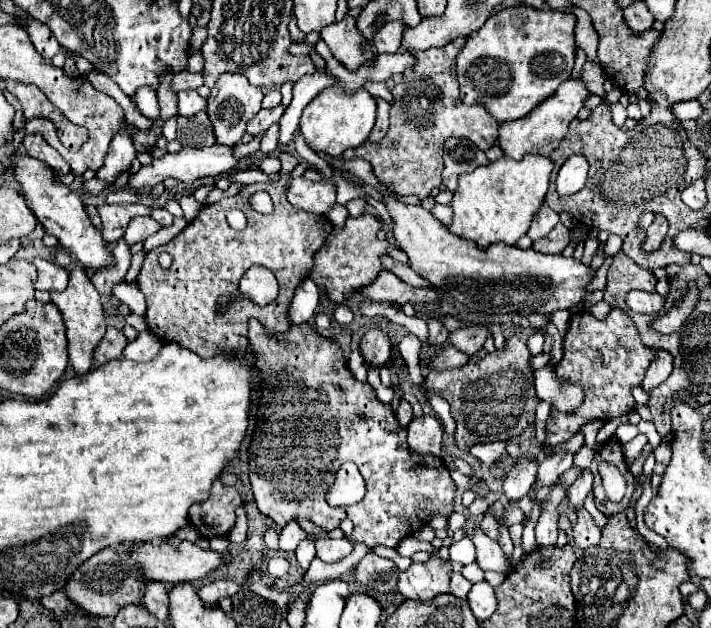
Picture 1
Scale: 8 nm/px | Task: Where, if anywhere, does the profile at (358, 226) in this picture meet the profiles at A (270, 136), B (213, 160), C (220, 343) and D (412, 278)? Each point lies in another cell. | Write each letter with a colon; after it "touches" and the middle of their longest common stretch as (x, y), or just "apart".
A: apart
B: apart
C: touches (317, 250)
D: touches (391, 258)

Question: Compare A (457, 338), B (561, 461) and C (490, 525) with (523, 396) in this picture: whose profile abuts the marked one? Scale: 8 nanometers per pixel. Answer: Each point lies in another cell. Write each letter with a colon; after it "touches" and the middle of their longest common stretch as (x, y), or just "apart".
A: touches (476, 351)
B: apart
C: apart

